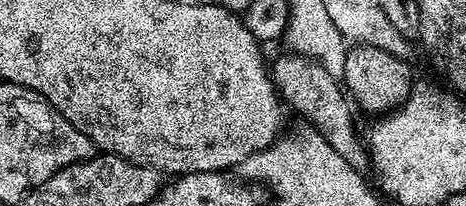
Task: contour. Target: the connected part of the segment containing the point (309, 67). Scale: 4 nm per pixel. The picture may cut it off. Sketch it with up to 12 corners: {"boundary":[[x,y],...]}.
{"boundary":[[316,59],[269,67],[276,92],[355,171],[369,167],[353,103]]}

